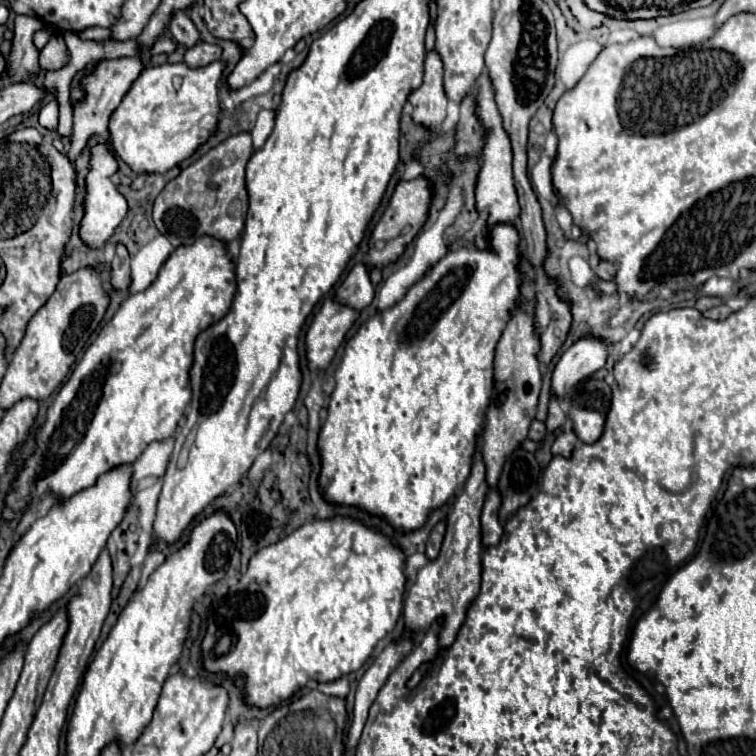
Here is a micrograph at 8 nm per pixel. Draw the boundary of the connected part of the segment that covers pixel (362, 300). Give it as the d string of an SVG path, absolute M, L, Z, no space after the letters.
M359 262L359 264L355 264L351 268L351 272L347 274L347 278L339 286L337 300L343 302L343 304L347 304L347 306L353 306L357 310L363 310L365 306L371 304L373 294L375 294L375 288L371 284L369 272L367 272L365 264Z

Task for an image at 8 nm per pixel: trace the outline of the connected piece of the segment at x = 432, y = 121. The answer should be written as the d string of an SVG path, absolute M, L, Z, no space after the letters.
M429 50L425 56L425 76L423 84L409 94L413 104L413 120L429 126L433 132L439 132L441 122L445 120L447 96L443 88L443 62L437 50Z

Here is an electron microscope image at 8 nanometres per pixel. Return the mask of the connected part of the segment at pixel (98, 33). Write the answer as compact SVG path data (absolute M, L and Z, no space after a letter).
M92 27L77 33L84 40L104 40L110 37L109 28Z

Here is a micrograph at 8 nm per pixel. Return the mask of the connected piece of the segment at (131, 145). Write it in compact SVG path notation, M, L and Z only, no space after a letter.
M215 62L203 68L189 68L187 64L151 66L135 80L115 116L111 116L109 134L117 156L135 172L165 174L203 146L219 124L219 82L225 62Z

